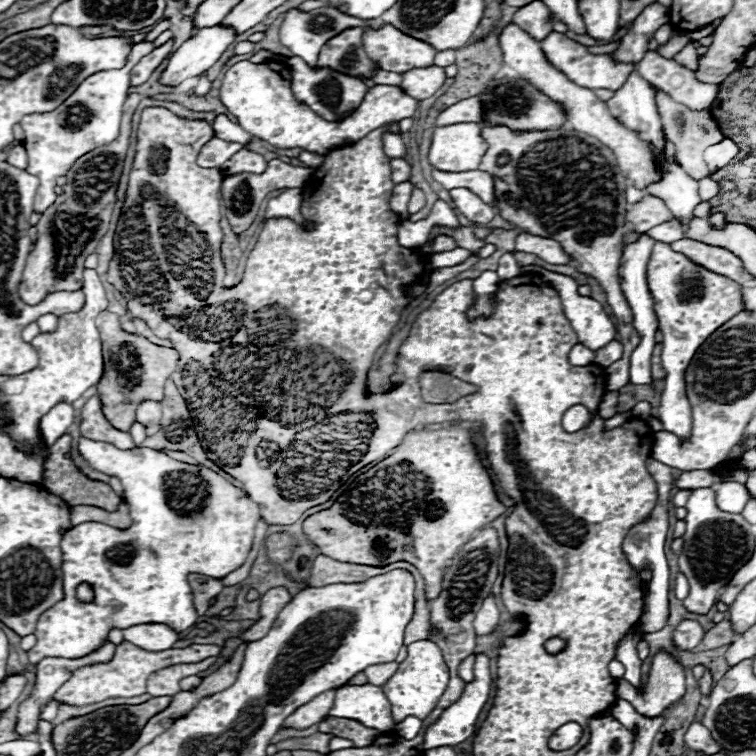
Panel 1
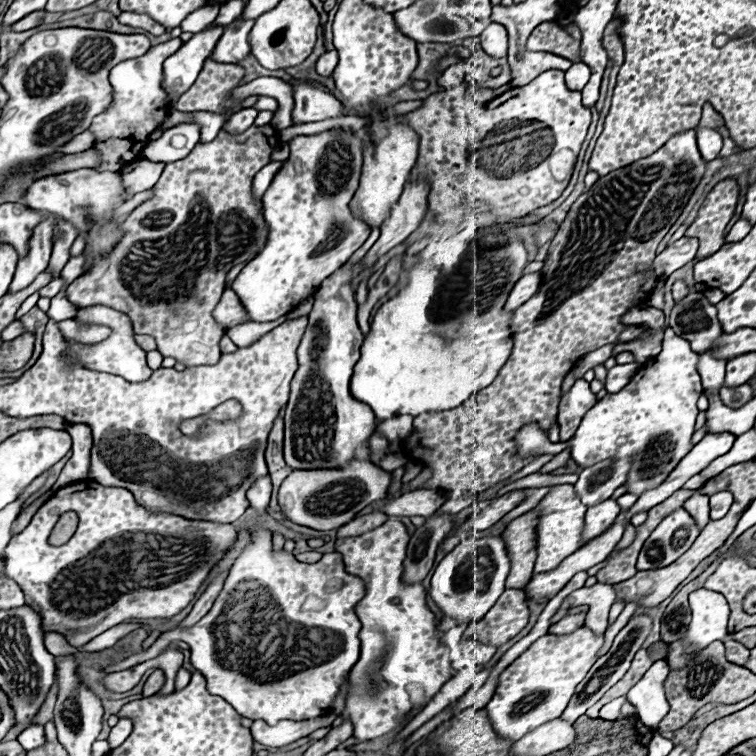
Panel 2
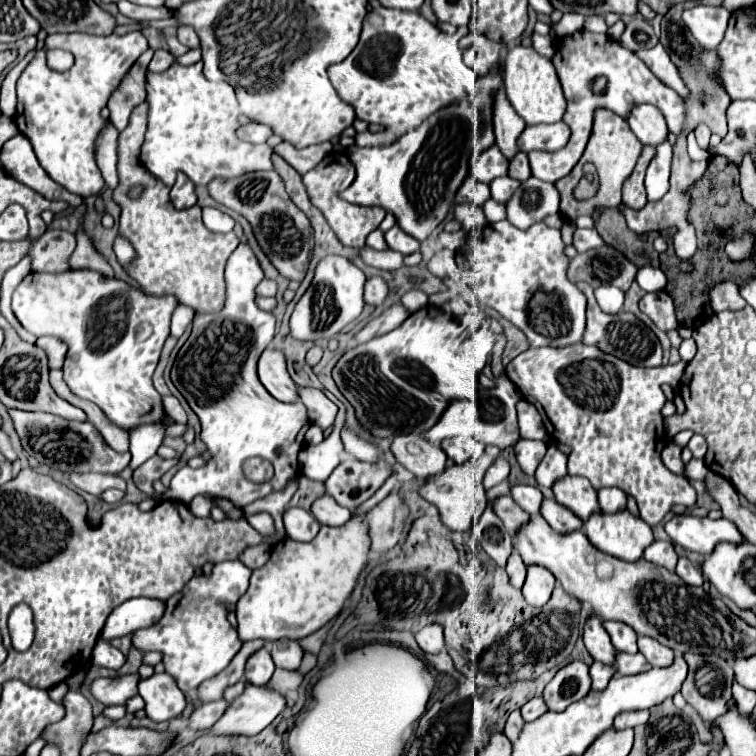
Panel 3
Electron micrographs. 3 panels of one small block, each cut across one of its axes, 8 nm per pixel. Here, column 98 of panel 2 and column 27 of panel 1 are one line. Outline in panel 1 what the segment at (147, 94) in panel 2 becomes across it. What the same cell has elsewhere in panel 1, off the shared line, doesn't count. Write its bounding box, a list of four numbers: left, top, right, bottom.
[20,42,154,212]

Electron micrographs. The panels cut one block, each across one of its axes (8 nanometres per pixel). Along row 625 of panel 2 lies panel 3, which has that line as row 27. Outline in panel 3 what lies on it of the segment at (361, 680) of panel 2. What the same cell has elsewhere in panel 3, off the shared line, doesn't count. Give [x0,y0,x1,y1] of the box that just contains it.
[328,6,478,147]

